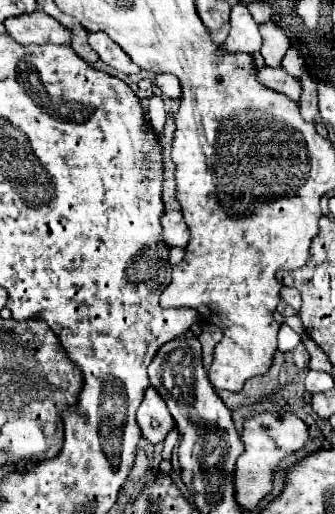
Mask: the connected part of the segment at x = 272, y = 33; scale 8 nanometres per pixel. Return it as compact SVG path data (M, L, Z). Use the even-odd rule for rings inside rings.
M271 20L265 24L259 24L259 32L263 36L261 56L265 58L265 64L271 68L279 68L283 54L291 46L291 41L285 34L279 34L279 26L275 26Z

